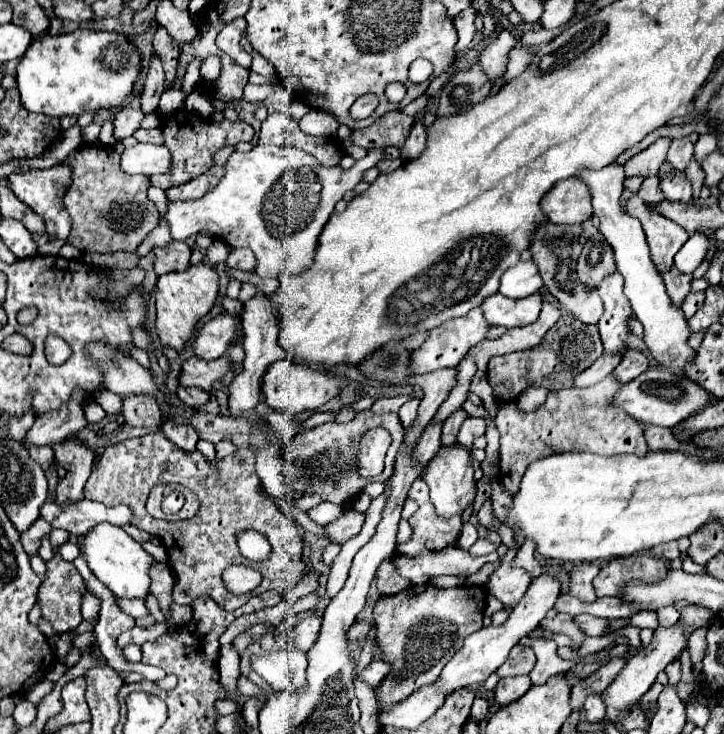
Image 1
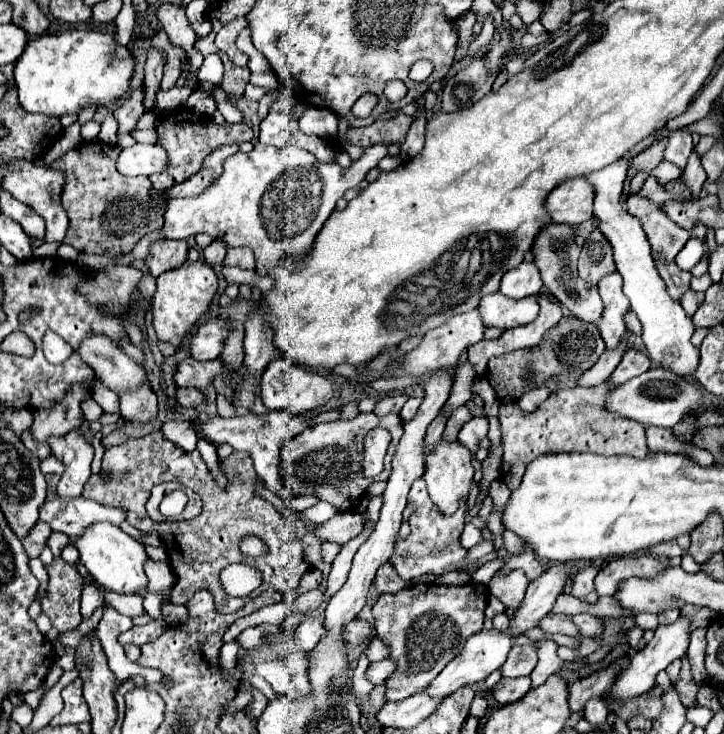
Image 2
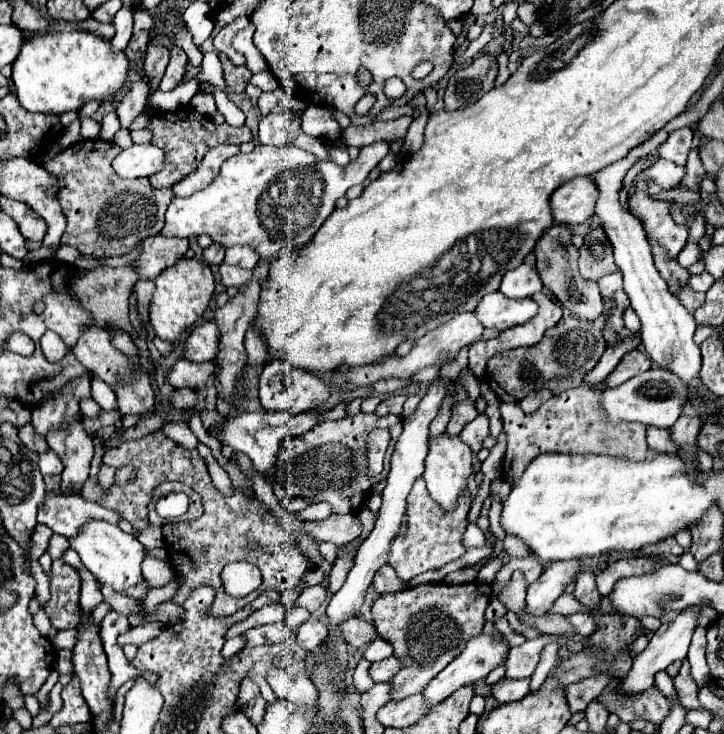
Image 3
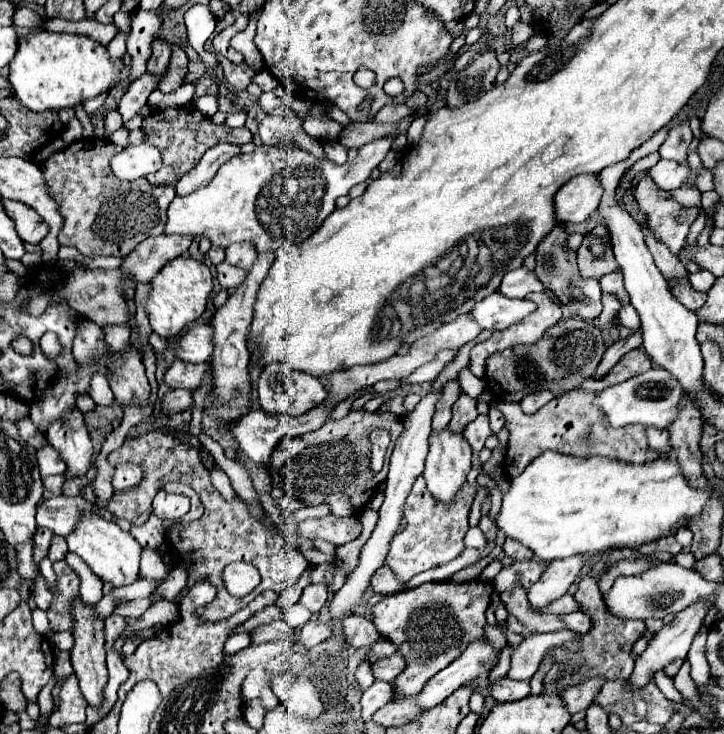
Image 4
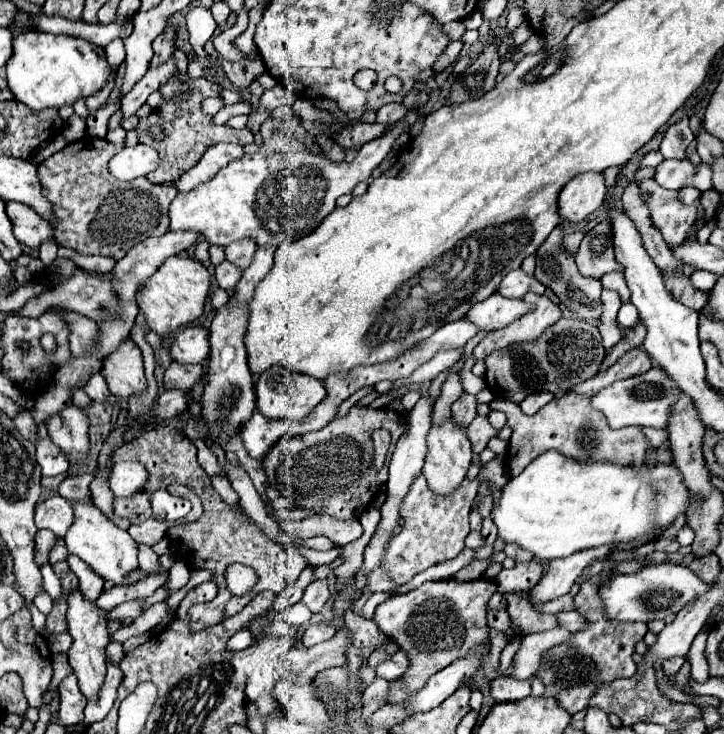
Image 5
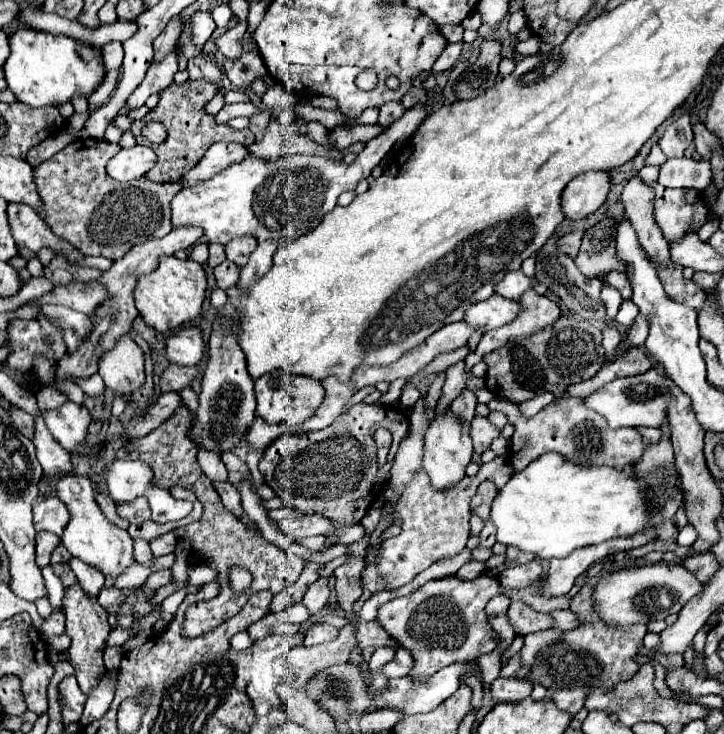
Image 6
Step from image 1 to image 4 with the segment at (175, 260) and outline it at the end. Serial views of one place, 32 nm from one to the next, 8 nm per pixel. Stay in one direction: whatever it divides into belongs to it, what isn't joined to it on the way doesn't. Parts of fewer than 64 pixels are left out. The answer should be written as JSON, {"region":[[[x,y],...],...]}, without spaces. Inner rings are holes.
{"region":[[[160,234],[156,238],[154,236],[146,238],[144,242],[140,242],[134,248],[134,252],[122,264],[122,270],[132,272],[132,276],[134,276],[134,282],[128,288],[128,312],[130,314],[136,312],[134,302],[130,302],[134,284],[136,282],[150,282],[158,274],[158,270],[162,270],[162,266],[166,266],[168,262],[178,258],[182,252],[186,252],[190,242],[192,242],[192,238],[188,238],[188,236]]]}

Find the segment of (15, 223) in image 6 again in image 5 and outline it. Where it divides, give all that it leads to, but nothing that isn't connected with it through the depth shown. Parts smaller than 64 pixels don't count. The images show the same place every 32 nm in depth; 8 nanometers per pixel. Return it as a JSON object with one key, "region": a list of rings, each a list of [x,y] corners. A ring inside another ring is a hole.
{"region":[[[6,202],[6,214],[14,224],[14,236],[24,246],[38,248],[42,240],[52,236],[50,224],[42,220],[30,206],[22,206],[20,202]]]}

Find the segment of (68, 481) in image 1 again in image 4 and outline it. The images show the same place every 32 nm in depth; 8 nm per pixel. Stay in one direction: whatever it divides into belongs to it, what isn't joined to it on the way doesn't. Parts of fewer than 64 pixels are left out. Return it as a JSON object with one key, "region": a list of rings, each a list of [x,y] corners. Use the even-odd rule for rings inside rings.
{"region":[[[80,410],[66,414],[62,422],[54,422],[46,432],[46,440],[52,448],[58,450],[68,466],[64,472],[64,480],[84,478],[88,474],[94,448],[84,424],[84,414]]]}

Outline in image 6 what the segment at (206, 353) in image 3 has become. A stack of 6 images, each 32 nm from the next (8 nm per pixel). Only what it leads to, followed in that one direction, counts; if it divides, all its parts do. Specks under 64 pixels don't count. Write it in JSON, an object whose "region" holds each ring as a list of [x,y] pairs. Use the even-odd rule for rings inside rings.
{"region":[[[196,326],[180,328],[166,342],[166,356],[174,364],[192,366],[198,364],[206,354],[206,342],[202,330]]]}

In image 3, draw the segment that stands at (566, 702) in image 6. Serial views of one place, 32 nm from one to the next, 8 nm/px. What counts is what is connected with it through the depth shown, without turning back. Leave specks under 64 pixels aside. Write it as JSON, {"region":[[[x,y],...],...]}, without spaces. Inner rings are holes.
{"region":[[[600,672],[578,684],[566,686],[566,702],[568,702],[570,712],[582,712],[586,708],[586,704],[590,700],[596,700],[610,682],[614,682],[614,678],[610,674]]]}

